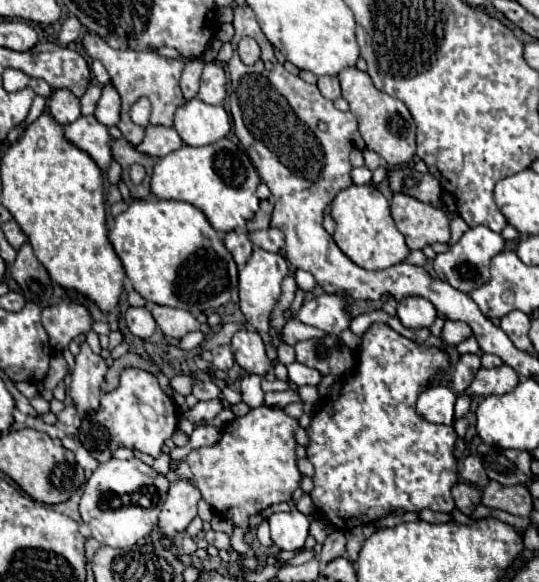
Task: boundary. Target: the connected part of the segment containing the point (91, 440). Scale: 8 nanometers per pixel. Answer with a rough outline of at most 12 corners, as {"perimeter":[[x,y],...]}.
{"perimeter":[[126,368],[84,418],[82,446],[158,458],[180,410],[158,380]]}

